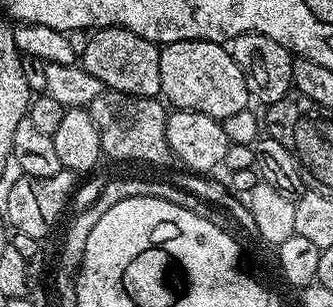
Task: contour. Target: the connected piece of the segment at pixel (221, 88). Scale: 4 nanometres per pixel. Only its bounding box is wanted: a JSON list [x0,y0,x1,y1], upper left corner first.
[160,42,250,120]

